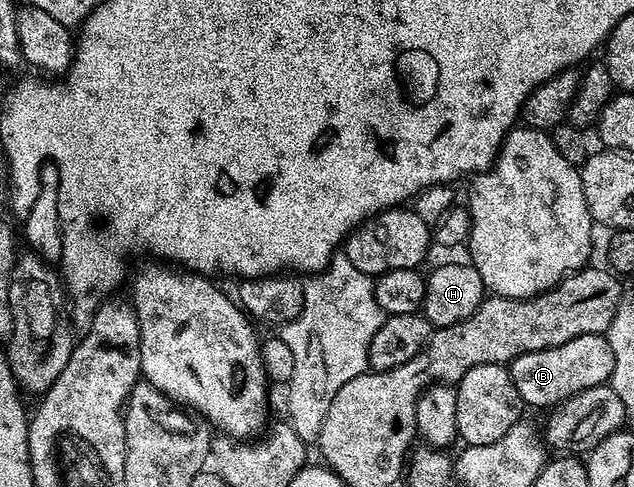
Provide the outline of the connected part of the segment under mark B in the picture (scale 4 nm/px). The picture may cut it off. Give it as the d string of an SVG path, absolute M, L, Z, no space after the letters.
M580 334L580 338L564 342L564 346L552 346L548 350L532 350L520 354L510 361L508 367L523 405L527 409L550 410L584 390L592 390L607 383L613 365L612 346L608 346L605 335Z

